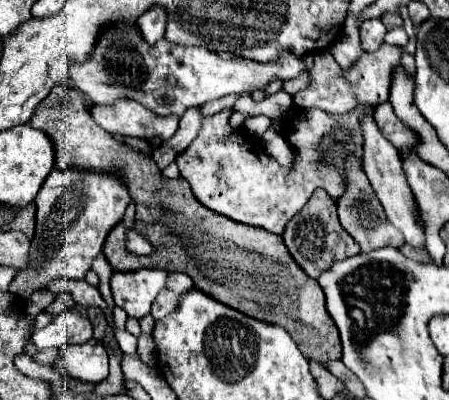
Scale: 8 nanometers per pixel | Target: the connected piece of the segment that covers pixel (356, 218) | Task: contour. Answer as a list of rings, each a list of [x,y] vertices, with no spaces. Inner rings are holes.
[[[346,153],[344,155],[344,169],[346,169],[346,191],[336,201],[342,227],[360,243],[362,253],[368,253],[368,251],[380,249],[380,247],[402,247],[406,243],[404,235],[386,221],[384,209],[382,209],[380,201],[376,199],[376,195],[370,201],[370,181],[368,181],[366,173],[362,171],[362,159],[356,157],[354,153]]]

